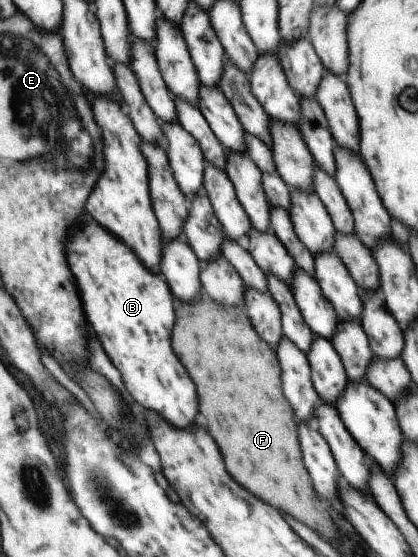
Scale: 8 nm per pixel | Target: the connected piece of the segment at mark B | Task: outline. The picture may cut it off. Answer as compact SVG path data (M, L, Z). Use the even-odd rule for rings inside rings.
M88 217L84 224L76 228L78 230L74 230L72 238L68 240L70 266L74 266L74 274L78 278L78 286L82 290L82 300L86 306L86 316L94 326L94 332L98 334L98 338L102 338L104 350L110 358L114 358L118 370L126 374L126 378L122 376L122 380L126 384L127 392L138 404L139 409L144 411L146 408L158 414L166 414L162 418L170 418L174 426L194 424L198 416L198 394L194 380L190 378L188 370L184 368L184 364L180 362L180 358L172 348L172 330L176 316L174 316L174 296L170 286L158 274L148 270L128 244L118 240L93 218Z

